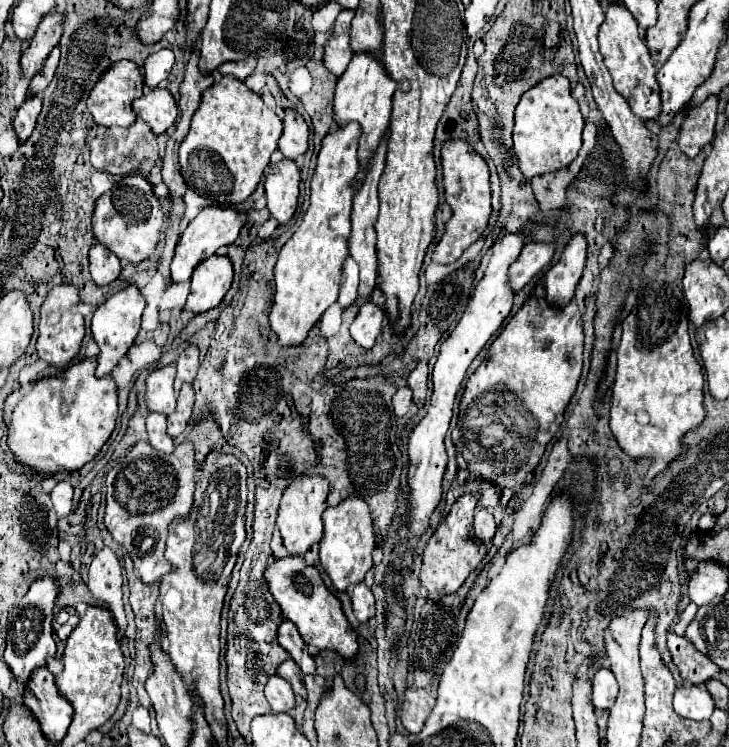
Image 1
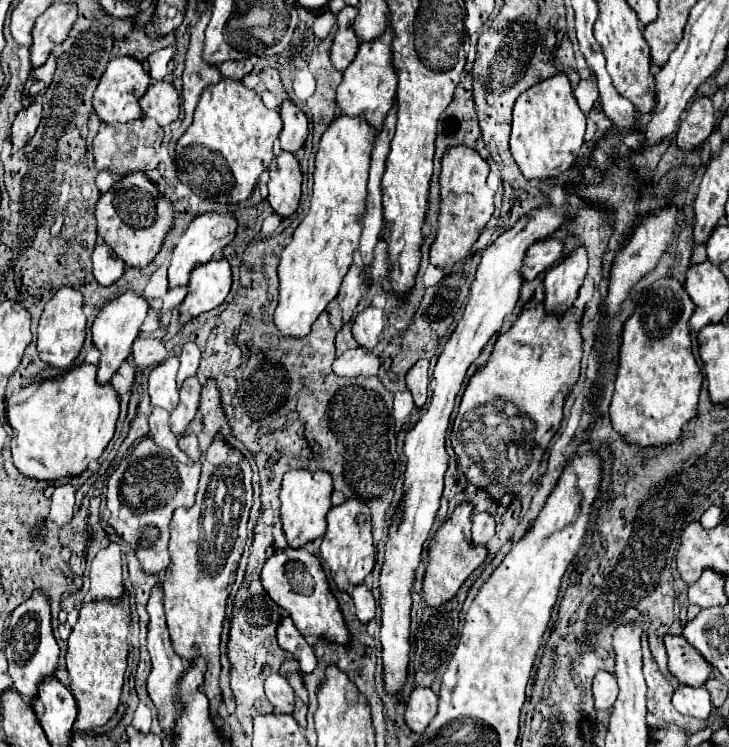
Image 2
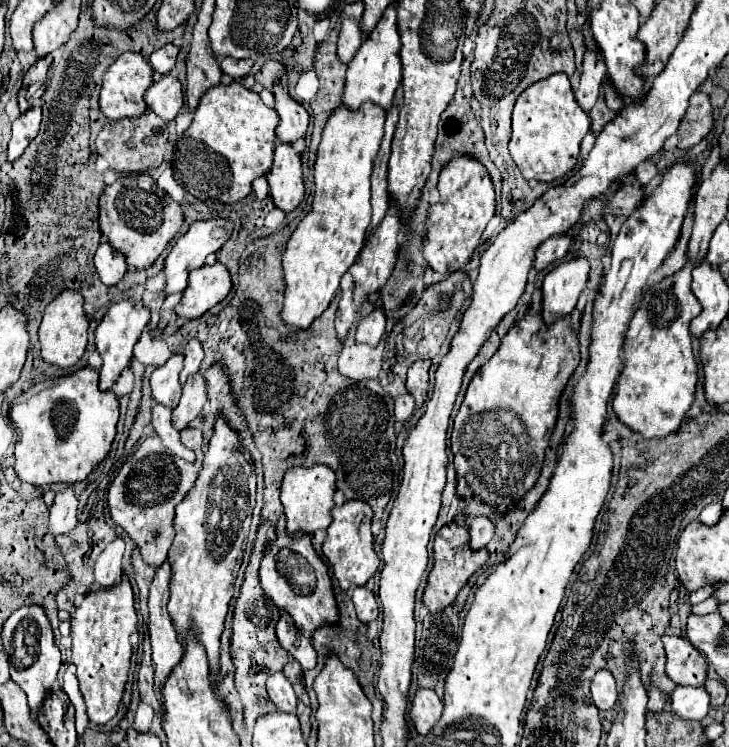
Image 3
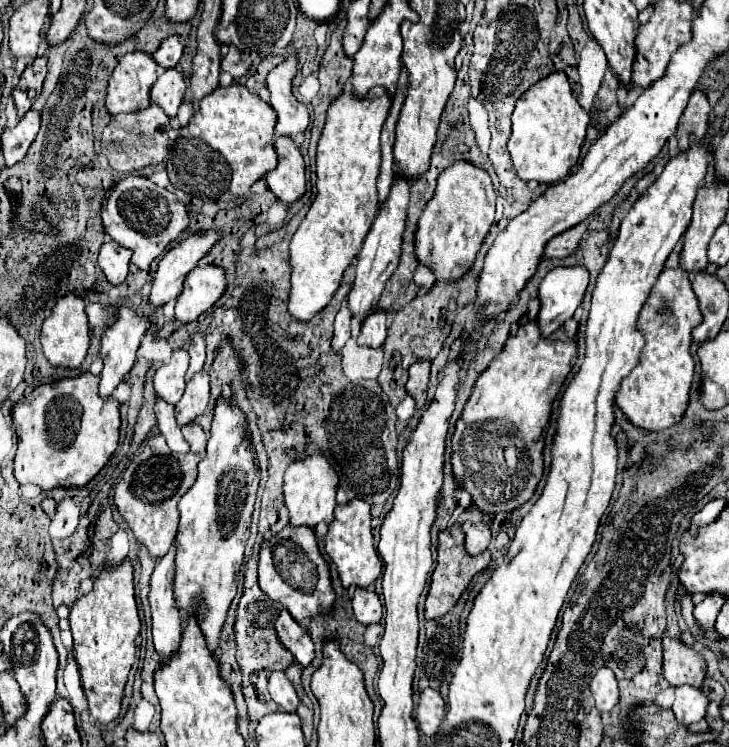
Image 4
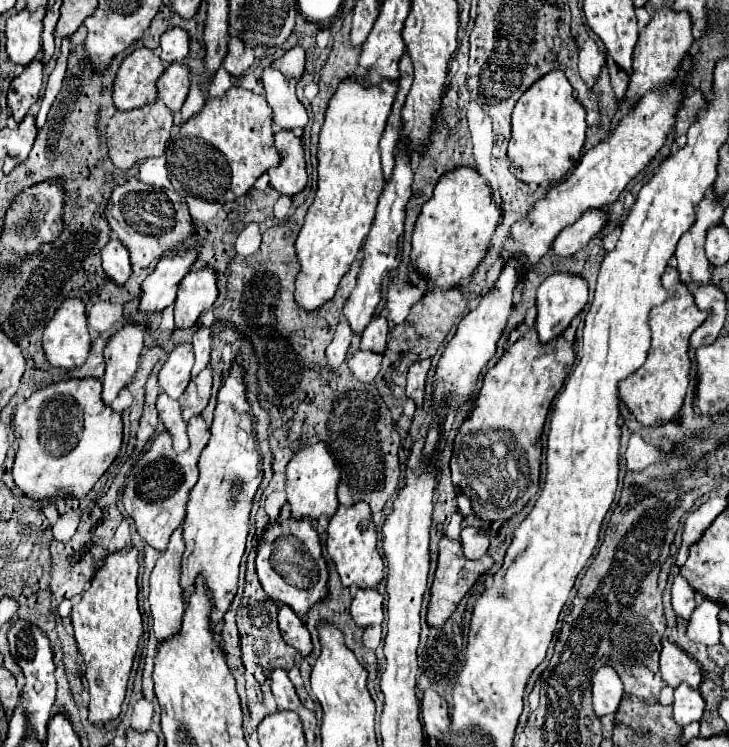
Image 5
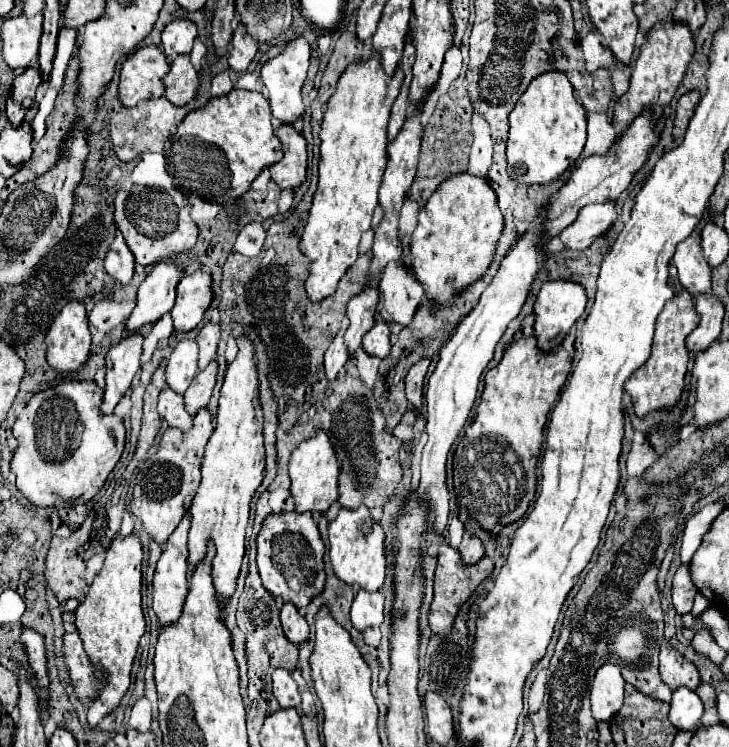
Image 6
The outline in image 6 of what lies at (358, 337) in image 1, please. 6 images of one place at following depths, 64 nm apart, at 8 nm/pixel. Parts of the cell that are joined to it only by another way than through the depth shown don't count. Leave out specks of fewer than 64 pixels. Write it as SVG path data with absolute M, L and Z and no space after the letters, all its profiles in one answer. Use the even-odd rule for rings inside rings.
M378 322L378 324L374 324L374 326L368 330L368 334L364 336L364 340L362 340L362 348L364 348L370 356L386 358L386 356L388 356L388 350L392 348L388 324L386 324L386 322Z

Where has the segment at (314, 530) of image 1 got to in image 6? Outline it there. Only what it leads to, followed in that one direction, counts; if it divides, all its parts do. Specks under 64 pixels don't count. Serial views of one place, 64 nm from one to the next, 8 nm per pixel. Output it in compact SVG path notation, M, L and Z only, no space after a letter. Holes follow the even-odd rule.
M318 432L312 440L304 440L290 456L290 492L296 502L298 512L326 512L338 498L338 474L340 462L336 458L336 450L326 432Z

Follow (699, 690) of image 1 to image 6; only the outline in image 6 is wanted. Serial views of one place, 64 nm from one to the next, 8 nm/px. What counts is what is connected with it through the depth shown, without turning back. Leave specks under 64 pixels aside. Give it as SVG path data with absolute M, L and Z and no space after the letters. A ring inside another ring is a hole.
M688 688L674 690L668 718L678 730L690 730L698 726L702 712L704 712L704 706L702 706L702 700L696 696L696 692Z

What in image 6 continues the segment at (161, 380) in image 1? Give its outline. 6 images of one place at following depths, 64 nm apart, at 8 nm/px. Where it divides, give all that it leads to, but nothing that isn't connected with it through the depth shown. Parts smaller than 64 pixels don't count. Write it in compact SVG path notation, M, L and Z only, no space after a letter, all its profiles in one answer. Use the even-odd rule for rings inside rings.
M182 340L170 354L166 366L166 382L172 390L182 394L194 380L198 372L196 368L198 350L200 348L196 348L196 340Z

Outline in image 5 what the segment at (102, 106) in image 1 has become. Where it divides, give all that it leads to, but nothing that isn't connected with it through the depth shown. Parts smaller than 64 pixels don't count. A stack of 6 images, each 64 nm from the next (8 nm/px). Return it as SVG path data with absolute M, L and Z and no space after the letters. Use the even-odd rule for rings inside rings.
M138 48L124 58L114 82L114 106L132 110L158 98L156 80L164 72L164 62L150 48Z

